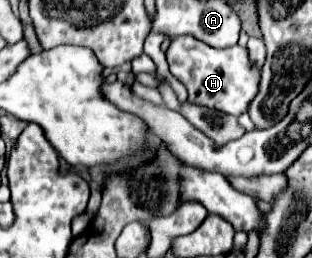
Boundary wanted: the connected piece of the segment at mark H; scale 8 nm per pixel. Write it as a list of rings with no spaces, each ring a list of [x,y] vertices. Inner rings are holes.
[[[177,36],[167,50],[167,62],[171,74],[185,84],[191,104],[241,116],[259,92],[261,70],[249,60],[249,50],[239,44],[229,48],[213,48],[193,36]]]

